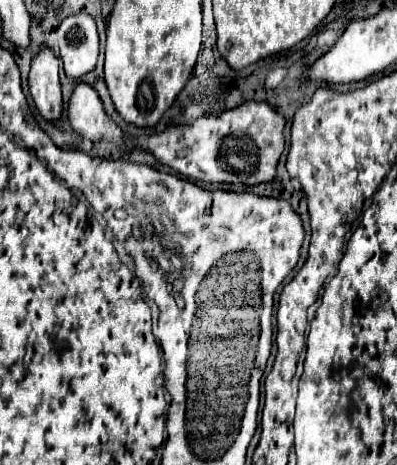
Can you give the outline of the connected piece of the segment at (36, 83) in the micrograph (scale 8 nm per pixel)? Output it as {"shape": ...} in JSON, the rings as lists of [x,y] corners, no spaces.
{"shape":[[[43,47],[31,61],[29,89],[43,119],[57,125],[65,111],[65,99],[59,83],[59,59],[47,47]]]}

